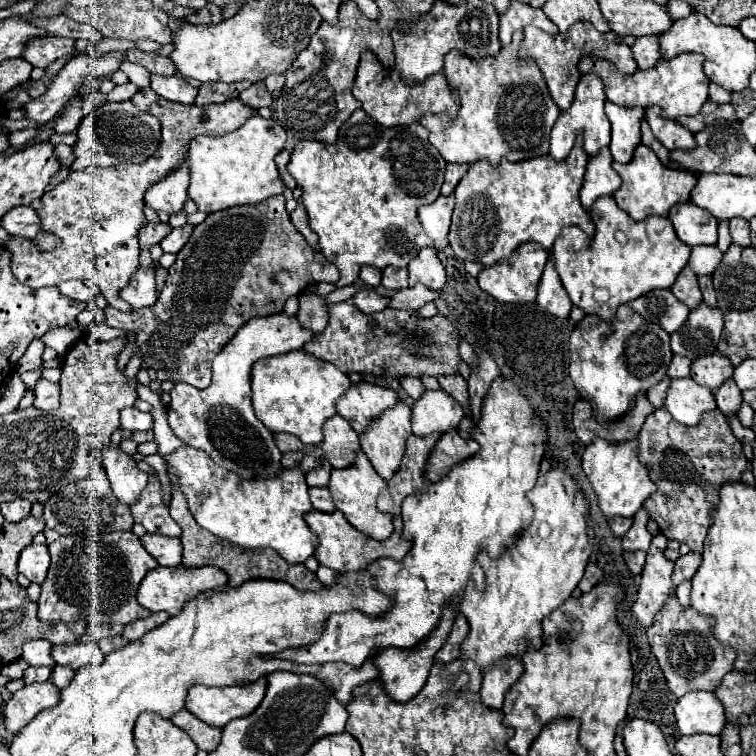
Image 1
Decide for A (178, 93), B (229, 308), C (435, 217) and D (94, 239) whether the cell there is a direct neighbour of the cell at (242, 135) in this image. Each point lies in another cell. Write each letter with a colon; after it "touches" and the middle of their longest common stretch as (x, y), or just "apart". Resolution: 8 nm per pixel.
A: apart
B: touches (244, 204)
C: apart
D: touches (218, 135)

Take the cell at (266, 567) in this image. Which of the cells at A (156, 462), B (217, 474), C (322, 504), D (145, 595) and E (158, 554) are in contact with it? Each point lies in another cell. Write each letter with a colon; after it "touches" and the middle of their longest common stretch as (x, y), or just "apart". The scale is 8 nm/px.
A: touches (171, 493)
B: touches (225, 538)
C: apart
D: touches (208, 565)
E: touches (182, 549)

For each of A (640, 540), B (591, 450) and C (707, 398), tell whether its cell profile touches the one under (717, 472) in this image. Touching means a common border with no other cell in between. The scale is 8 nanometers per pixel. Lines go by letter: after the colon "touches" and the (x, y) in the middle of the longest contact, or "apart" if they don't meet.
A: touches (647, 511)
B: touches (650, 472)
C: touches (682, 423)

